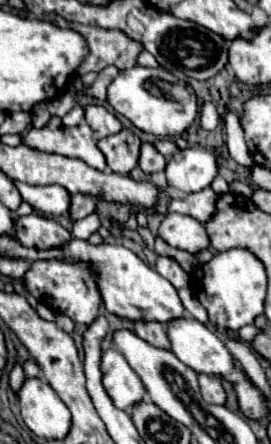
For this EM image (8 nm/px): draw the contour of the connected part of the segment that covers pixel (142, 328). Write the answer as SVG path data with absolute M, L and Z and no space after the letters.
M135 321L135 333L155 347L171 349L171 343L165 335L165 325L159 321Z

